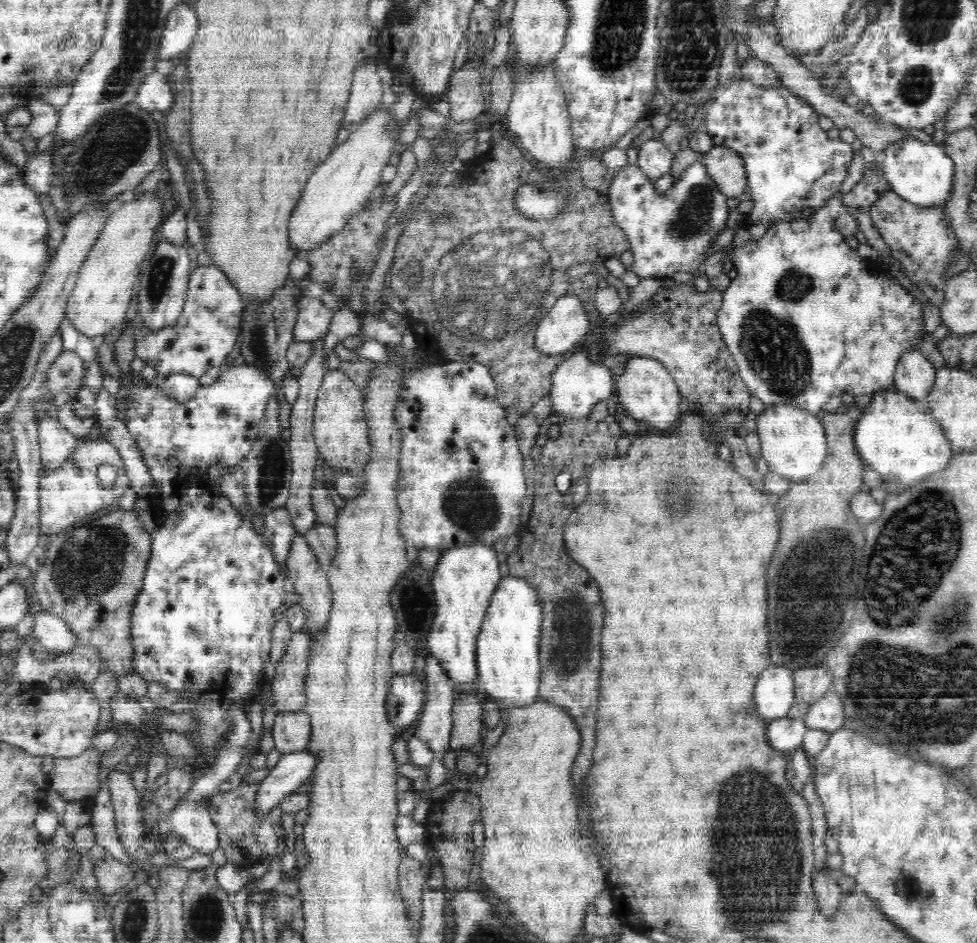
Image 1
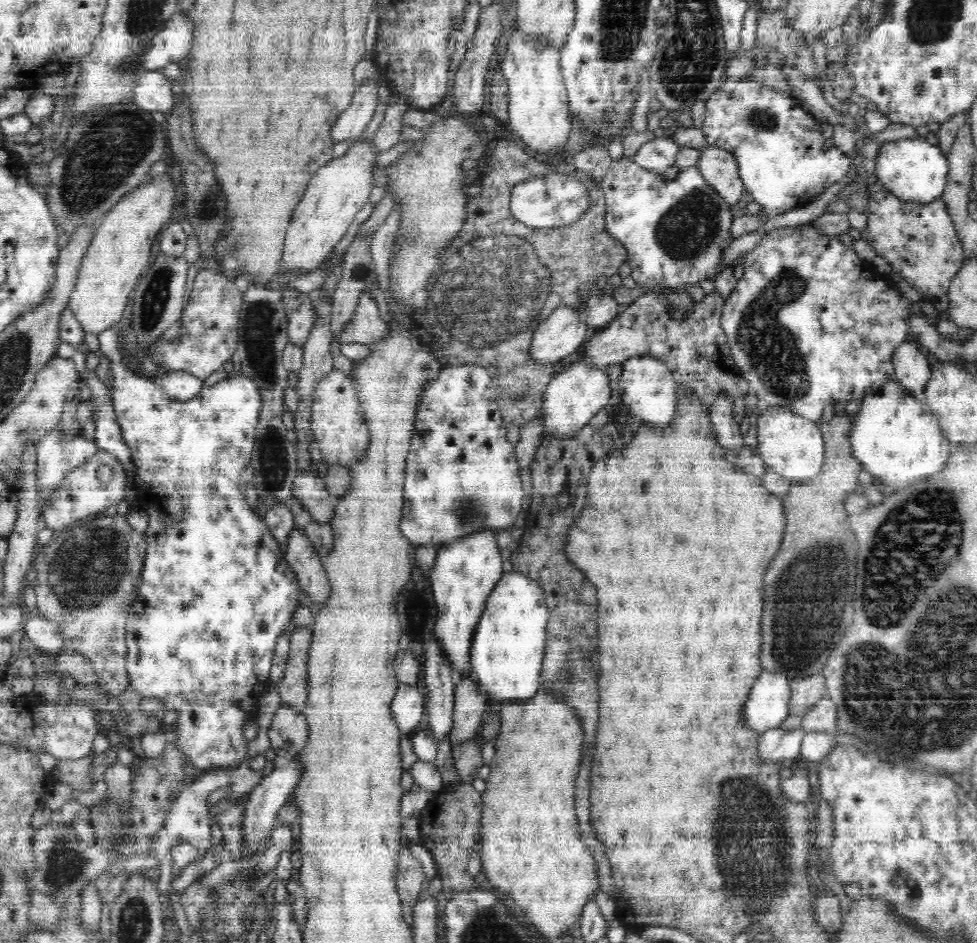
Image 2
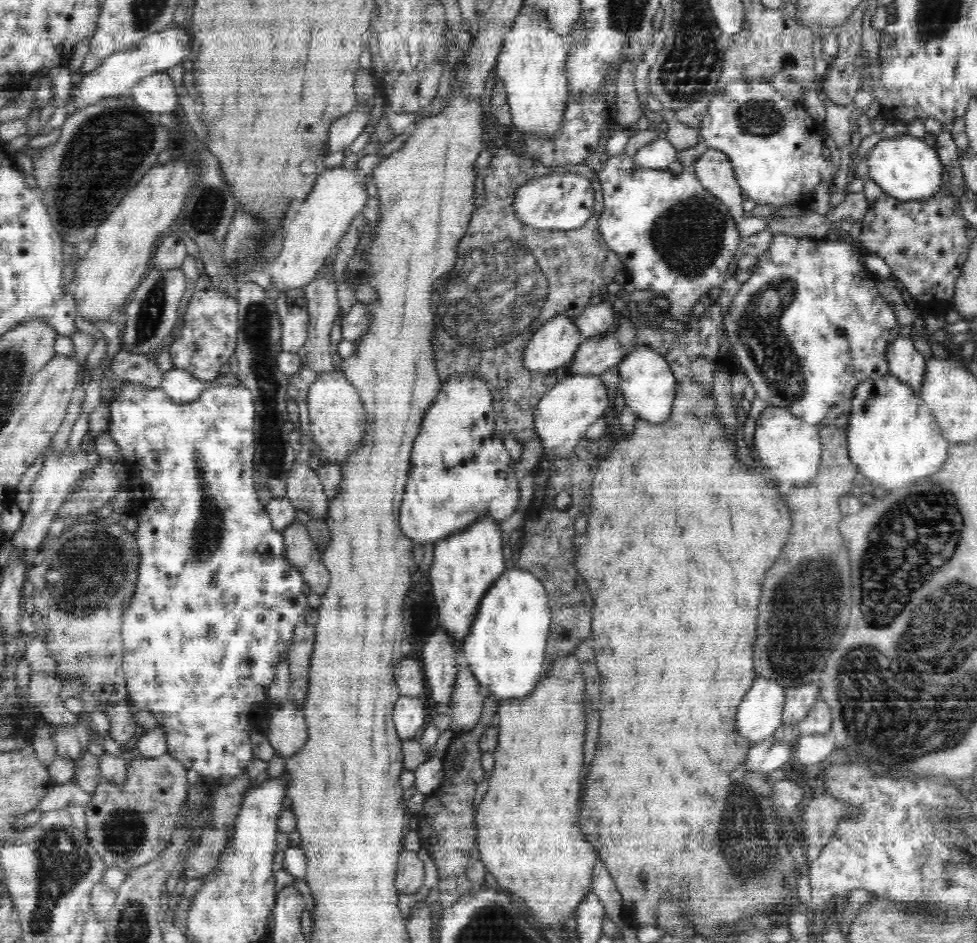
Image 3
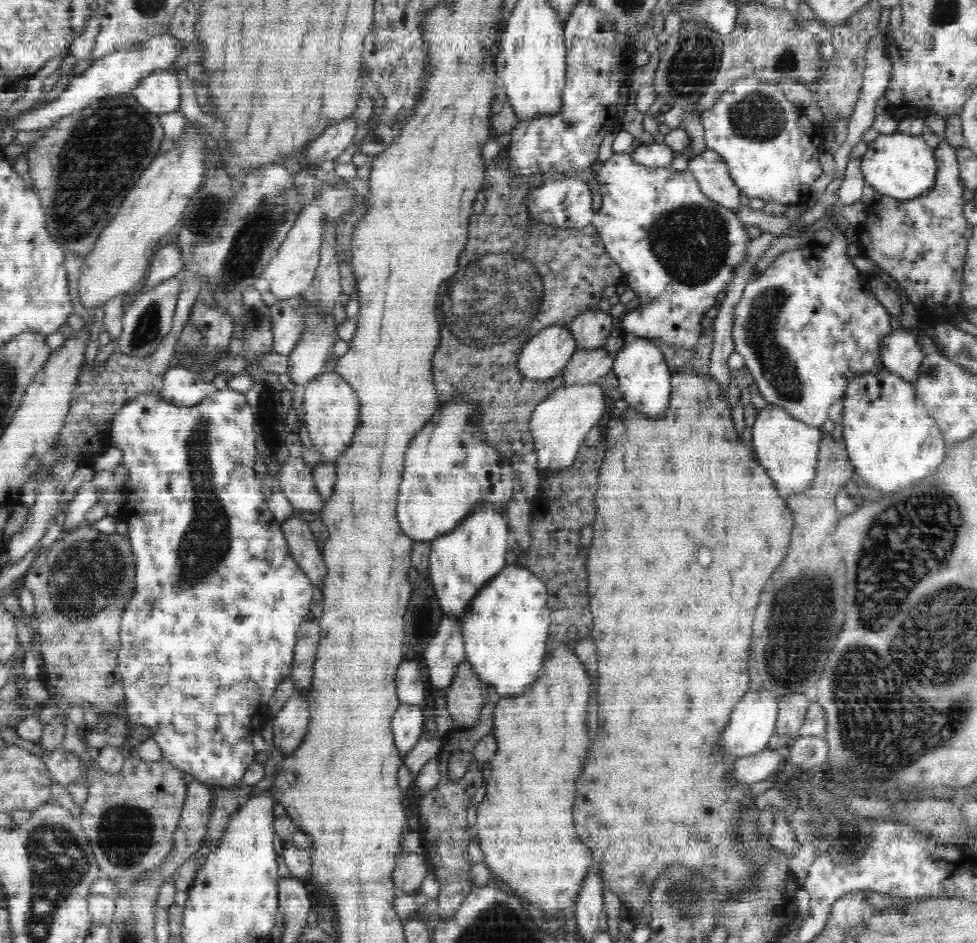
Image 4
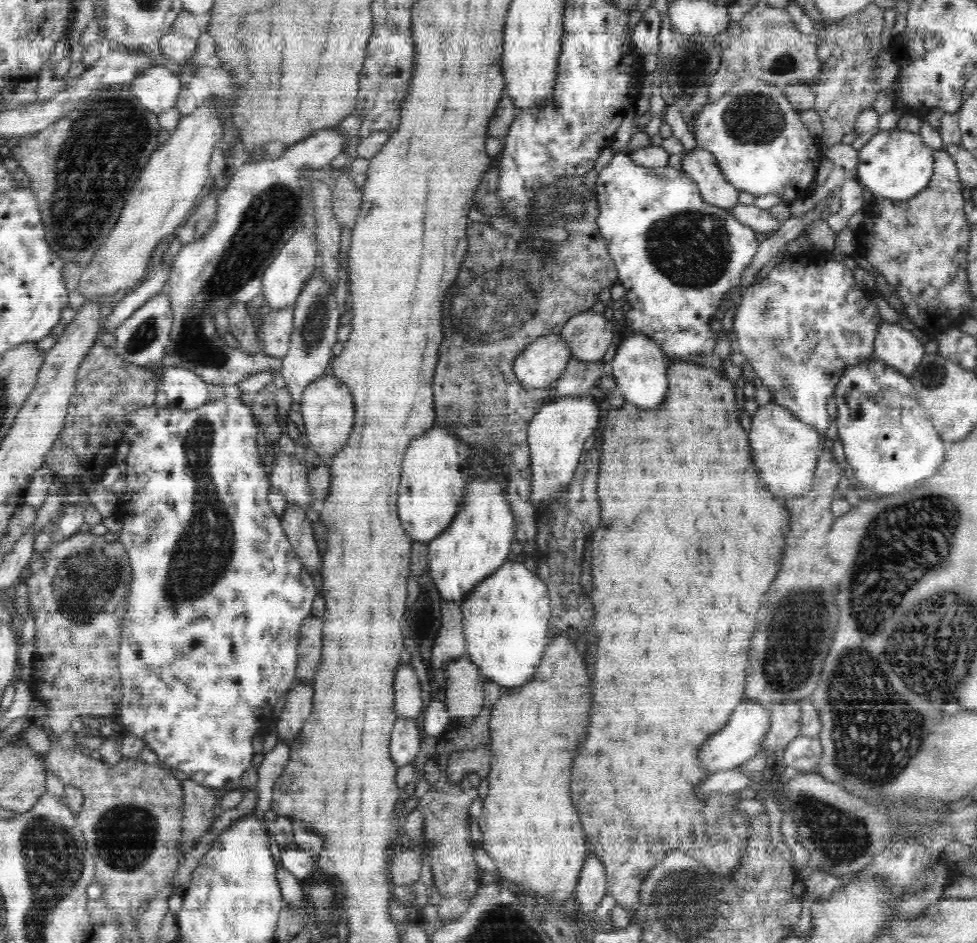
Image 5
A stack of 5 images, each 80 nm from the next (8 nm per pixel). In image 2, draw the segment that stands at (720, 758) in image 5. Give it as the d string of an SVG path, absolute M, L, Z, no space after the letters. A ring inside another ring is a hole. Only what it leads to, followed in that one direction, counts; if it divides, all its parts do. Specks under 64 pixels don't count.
M777 672L759 674L743 708L743 718L750 731L761 735L784 722L789 715L789 682L786 676Z

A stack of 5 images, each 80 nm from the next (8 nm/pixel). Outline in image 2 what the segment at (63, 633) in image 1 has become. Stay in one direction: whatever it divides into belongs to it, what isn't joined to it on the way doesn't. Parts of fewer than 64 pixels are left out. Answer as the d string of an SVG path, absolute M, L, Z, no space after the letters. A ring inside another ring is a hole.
M34 616L23 622L23 633L42 652L62 652L63 636L60 635L60 628L45 616Z

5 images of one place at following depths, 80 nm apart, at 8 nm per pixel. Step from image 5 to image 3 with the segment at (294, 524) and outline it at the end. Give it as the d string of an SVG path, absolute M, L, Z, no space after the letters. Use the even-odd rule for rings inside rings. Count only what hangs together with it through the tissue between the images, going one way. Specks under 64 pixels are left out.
M294 521L284 530L285 556L298 569L311 592L323 596L327 592L330 575L321 560L321 553L305 524Z

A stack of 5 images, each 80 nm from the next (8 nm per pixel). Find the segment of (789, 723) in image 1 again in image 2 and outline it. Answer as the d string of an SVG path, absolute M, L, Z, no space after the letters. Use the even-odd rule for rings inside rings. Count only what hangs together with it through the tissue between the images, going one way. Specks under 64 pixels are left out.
M776 726L764 731L759 736L759 758L766 763L783 764L786 760L797 757L805 734L801 727L784 731Z

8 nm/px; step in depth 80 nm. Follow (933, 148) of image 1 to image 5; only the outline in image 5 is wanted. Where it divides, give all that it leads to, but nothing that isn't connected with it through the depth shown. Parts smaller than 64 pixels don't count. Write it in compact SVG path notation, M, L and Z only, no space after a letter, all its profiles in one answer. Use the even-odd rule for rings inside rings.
M893 130L874 132L858 150L857 179L879 199L908 200L926 189L931 182L935 165L935 150L926 146L919 133Z

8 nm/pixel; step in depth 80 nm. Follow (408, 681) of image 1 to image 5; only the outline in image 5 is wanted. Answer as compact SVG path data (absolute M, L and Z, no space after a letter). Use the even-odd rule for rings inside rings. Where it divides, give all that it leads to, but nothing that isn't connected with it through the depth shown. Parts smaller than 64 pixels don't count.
M412 720L395 722L390 739L390 753L395 761L395 767L402 768L414 762L420 752L420 744L420 730L416 722Z

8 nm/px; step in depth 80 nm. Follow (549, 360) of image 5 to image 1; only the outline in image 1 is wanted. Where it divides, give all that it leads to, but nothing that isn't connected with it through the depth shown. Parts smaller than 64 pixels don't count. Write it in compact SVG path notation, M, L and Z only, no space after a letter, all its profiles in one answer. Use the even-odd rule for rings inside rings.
M574 294L561 295L537 323L536 347L544 355L569 355L590 328L588 316Z

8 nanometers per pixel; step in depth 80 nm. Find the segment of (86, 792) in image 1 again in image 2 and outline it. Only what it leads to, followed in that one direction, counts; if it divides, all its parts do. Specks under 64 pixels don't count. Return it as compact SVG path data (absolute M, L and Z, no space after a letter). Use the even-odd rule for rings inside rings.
M93 751L86 754L84 758L59 760L52 771L52 778L57 782L70 785L78 791L89 791L92 789L89 772L94 755L96 753Z

